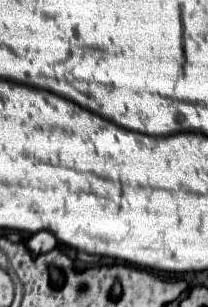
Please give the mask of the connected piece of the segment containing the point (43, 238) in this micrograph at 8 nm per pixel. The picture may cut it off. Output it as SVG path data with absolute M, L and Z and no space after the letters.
M37 232L37 234L31 234L31 236L23 236L21 242L35 254L43 254L43 252L49 252L57 246L57 240L51 232Z

